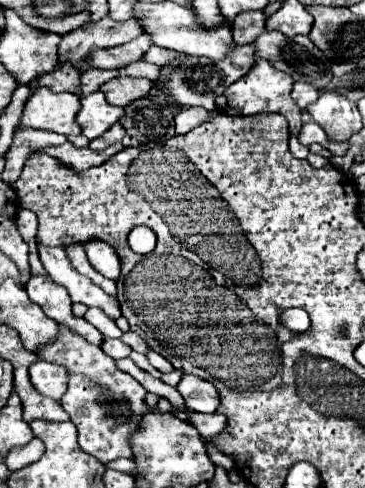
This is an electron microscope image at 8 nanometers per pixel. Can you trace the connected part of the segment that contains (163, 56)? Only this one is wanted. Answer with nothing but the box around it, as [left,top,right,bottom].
[144,45,178,67]

